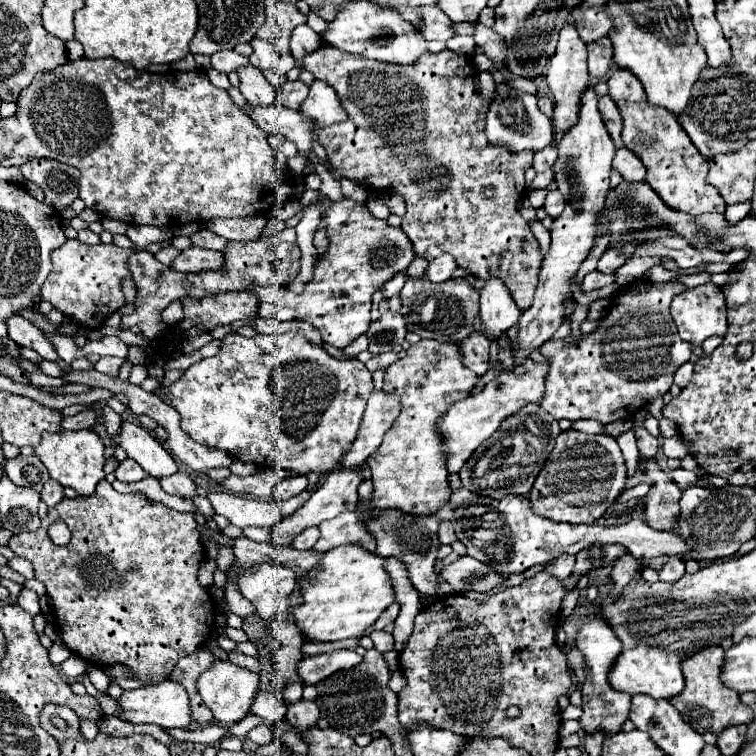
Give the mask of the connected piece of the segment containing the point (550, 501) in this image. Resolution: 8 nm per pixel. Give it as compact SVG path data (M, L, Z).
M563 431L529 493L531 509L555 523L595 523L625 489L627 469L617 441L609 435Z

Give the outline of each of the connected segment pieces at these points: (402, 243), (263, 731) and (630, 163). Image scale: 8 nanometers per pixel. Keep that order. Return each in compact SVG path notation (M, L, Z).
M353 199L331 203L325 221L329 251L319 257L313 279L303 285L303 291L285 295L281 305L295 307L299 321L311 323L321 331L325 343L343 349L367 333L371 325L371 295L397 271L407 269L415 259L415 251L401 229L375 219L365 205L357 205Z
M261 723L261 725L253 727L253 729L247 733L247 739L253 741L253 743L257 743L257 745L267 745L267 743L273 741L273 731L271 731L269 725Z
M621 147L617 149L617 155L613 159L613 169L617 169L621 173L621 177L629 183L637 183L645 179L645 167L641 163L641 159L637 159L637 155L633 155L633 151Z

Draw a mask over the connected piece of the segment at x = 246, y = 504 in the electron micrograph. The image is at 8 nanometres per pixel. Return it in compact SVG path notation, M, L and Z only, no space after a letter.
M217 491L209 495L209 501L215 509L215 513L229 519L231 525L243 529L243 527L273 527L283 515L281 507L269 499L249 499L249 497L237 497L225 491Z

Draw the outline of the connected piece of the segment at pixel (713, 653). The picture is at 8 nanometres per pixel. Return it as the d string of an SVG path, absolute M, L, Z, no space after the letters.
M709 645L701 651L697 651L695 655L691 655L689 659L685 659L681 663L681 671L685 677L685 687L679 695L675 695L671 701L671 705L681 713L683 721L689 723L697 733L721 733L721 729L729 727L729 725L739 725L739 723L749 723L749 719L753 717L753 711L749 707L745 707L739 701L739 693L725 687L719 679L721 675L721 665L723 665L723 655L725 651L719 645Z

